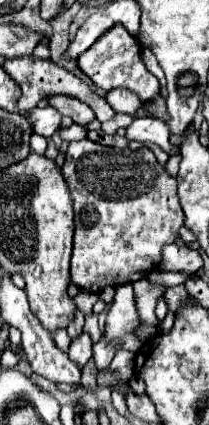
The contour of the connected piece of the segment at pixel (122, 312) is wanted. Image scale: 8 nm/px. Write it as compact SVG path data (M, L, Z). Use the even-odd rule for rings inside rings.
M132 285L116 287L116 297L110 303L106 315L106 327L100 341L94 345L94 361L98 369L106 369L114 359L116 351L124 347L124 343L136 343L136 351L142 347L142 341L136 337L136 329L140 327L140 317L136 311L136 297Z

